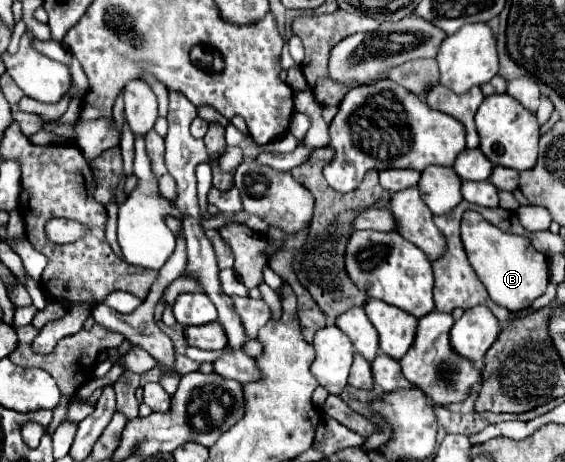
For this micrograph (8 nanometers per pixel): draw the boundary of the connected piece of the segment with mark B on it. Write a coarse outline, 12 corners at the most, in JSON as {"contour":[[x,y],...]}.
{"contour":[[477,211],[461,221],[489,297],[523,311],[549,285],[547,257]]}

